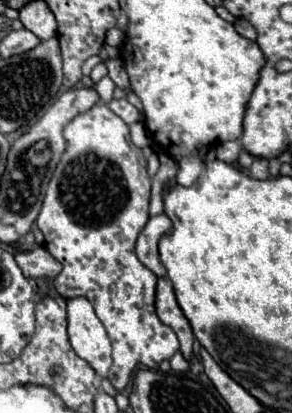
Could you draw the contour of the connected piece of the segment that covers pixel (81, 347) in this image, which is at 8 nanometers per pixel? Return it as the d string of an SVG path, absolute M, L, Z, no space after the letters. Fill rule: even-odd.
M84 297L68 299L68 337L84 361L100 375L106 377L112 365L112 347L102 321L96 317L94 307Z

